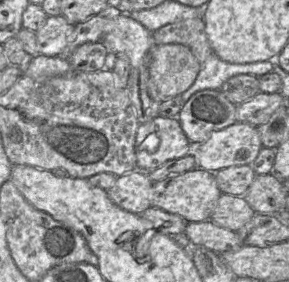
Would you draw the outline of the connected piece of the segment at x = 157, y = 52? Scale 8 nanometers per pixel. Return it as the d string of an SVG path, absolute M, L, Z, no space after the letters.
M182 44L156 45L151 53L149 77L163 102L181 96L196 80L201 64Z

